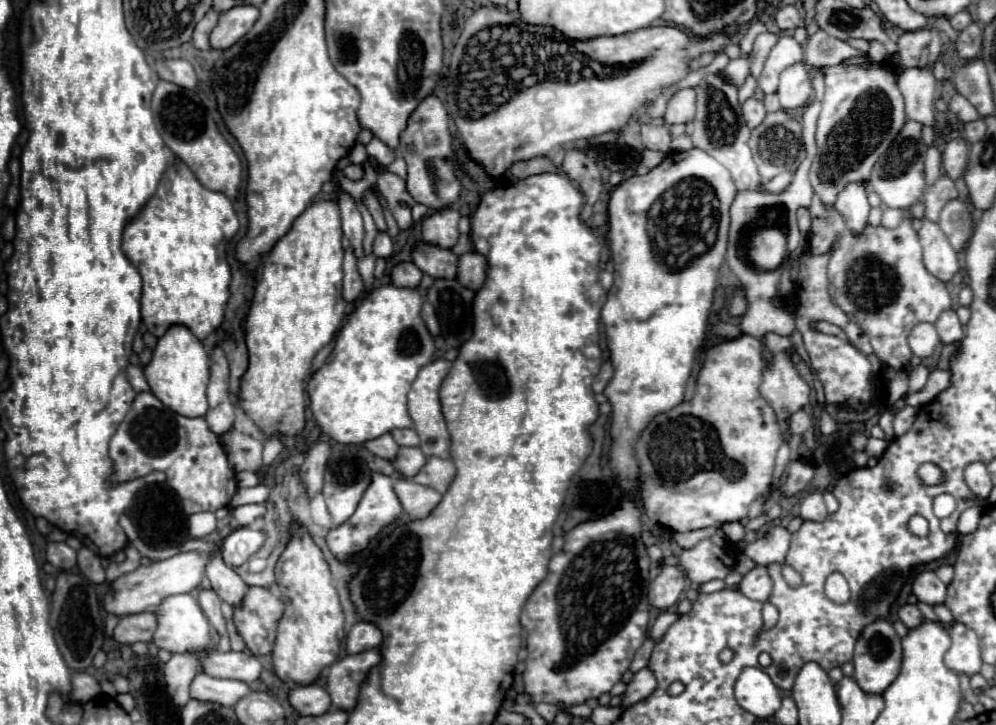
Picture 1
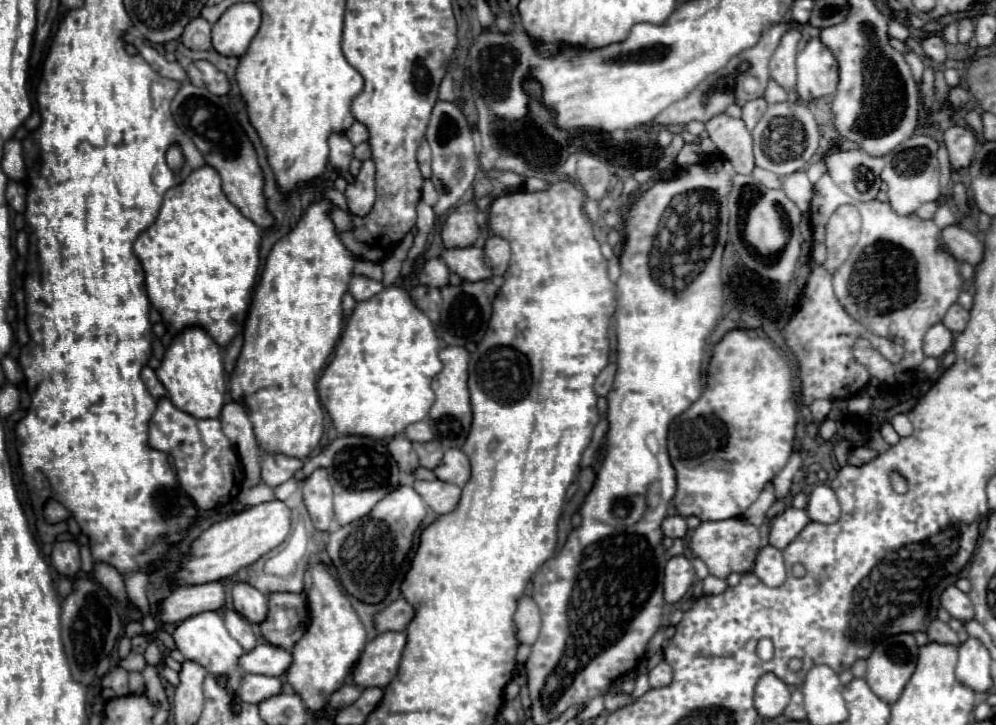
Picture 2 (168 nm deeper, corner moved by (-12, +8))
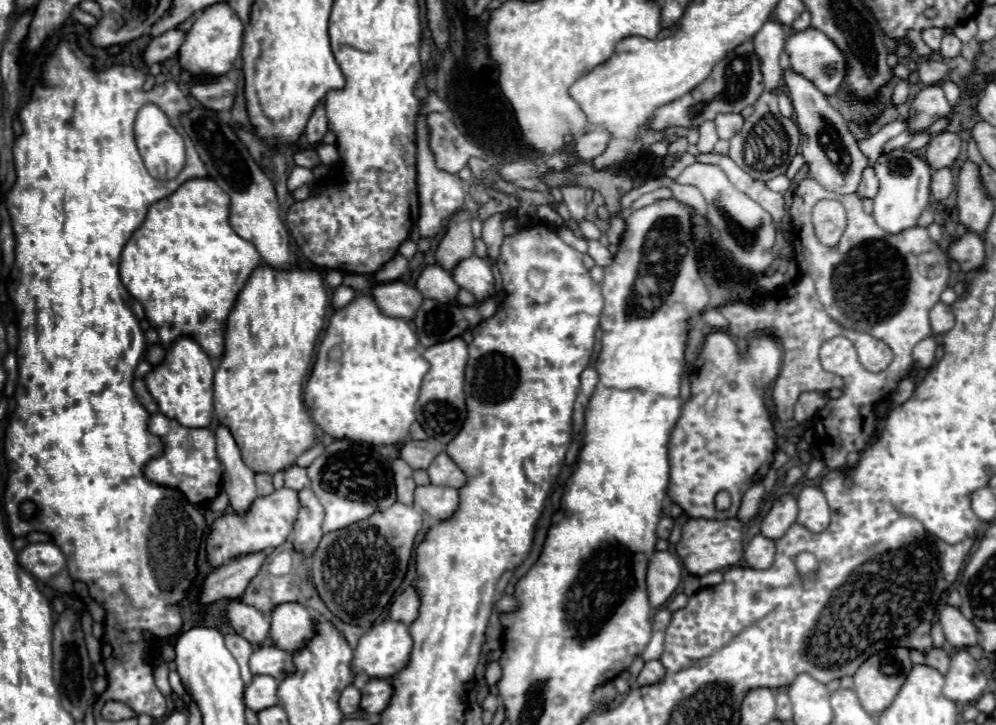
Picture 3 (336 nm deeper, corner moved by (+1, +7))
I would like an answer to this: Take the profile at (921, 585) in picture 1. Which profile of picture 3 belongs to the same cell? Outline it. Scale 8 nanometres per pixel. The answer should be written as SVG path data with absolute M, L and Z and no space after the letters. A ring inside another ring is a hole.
M946 605L940 611L940 625L944 629L946 639L956 647L956 649L968 649L978 645L978 629L974 627L972 621L964 619L960 609Z

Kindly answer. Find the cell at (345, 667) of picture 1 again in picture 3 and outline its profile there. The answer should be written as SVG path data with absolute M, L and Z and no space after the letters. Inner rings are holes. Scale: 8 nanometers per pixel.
M386 619L360 639L354 651L354 671L388 679L408 665L410 653L412 637L408 625Z

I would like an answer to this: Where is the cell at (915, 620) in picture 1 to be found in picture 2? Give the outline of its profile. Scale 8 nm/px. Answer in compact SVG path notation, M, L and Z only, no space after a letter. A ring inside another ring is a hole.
M931 620L931 624L927 626L927 636L929 636L931 642L945 642L945 644L959 646L957 634L941 620Z

